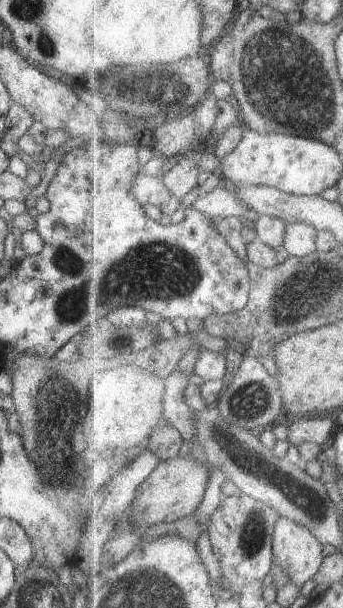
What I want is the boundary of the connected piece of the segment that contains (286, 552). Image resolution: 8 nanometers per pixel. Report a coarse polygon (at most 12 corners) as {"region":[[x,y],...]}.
{"region":[[290,517],[275,530],[275,564],[283,583],[318,576],[321,539]]}

